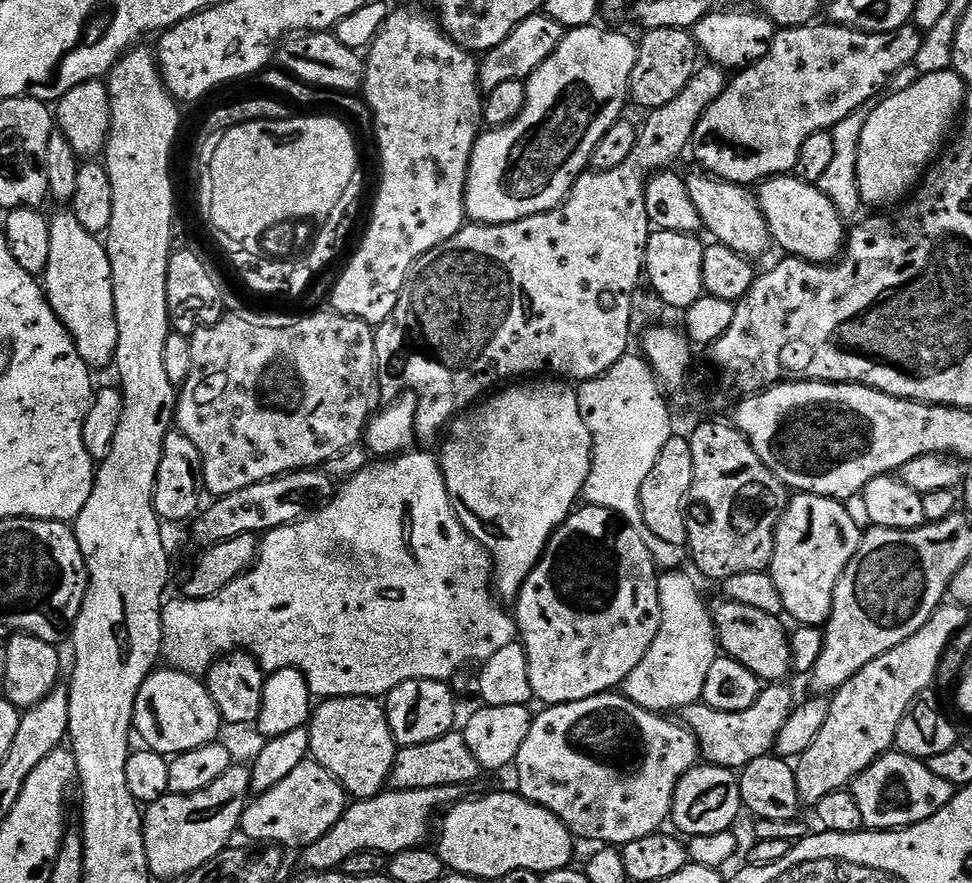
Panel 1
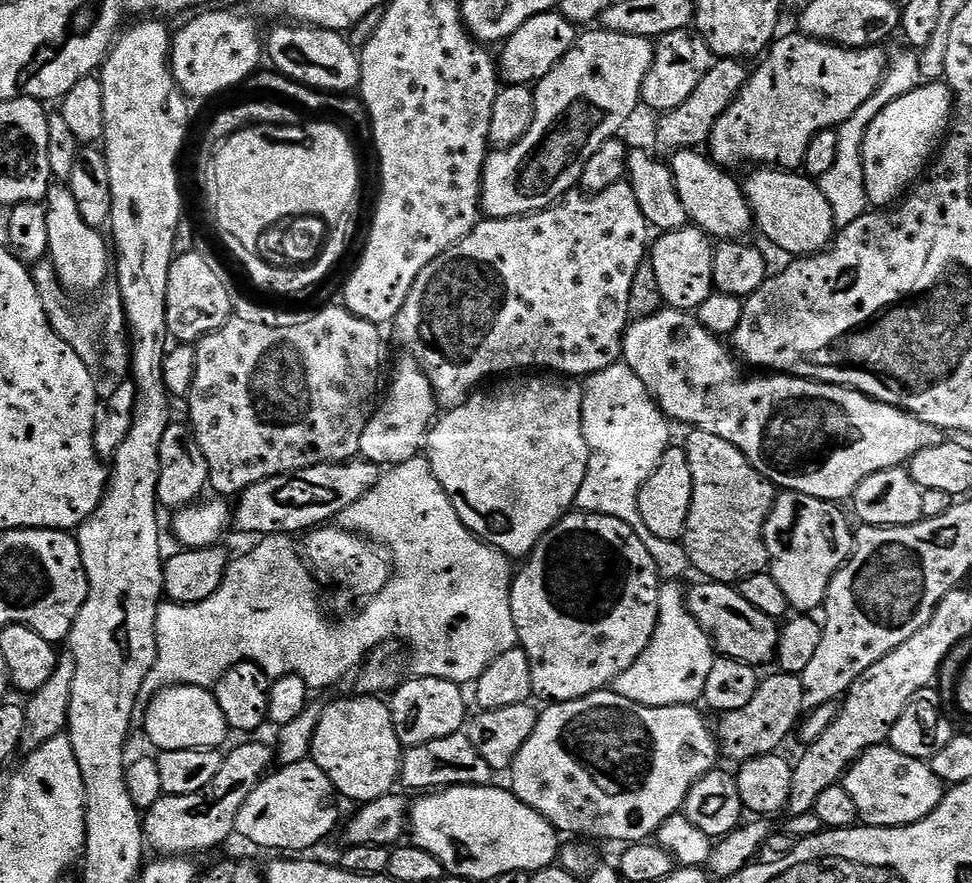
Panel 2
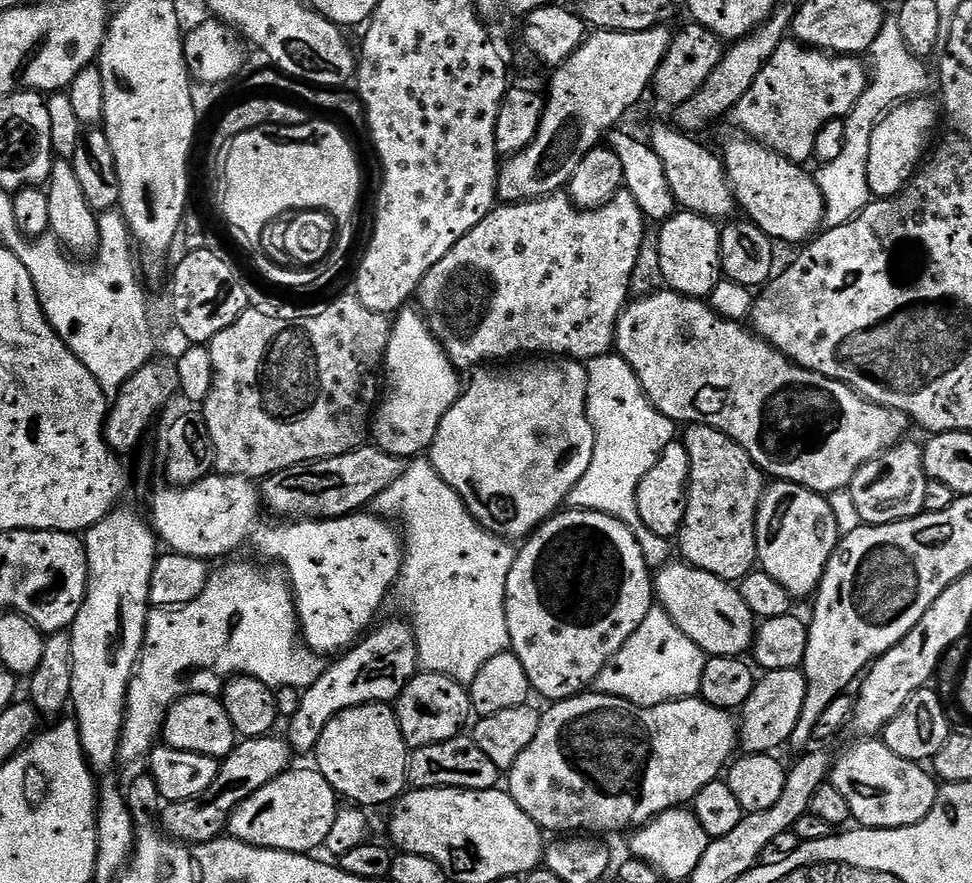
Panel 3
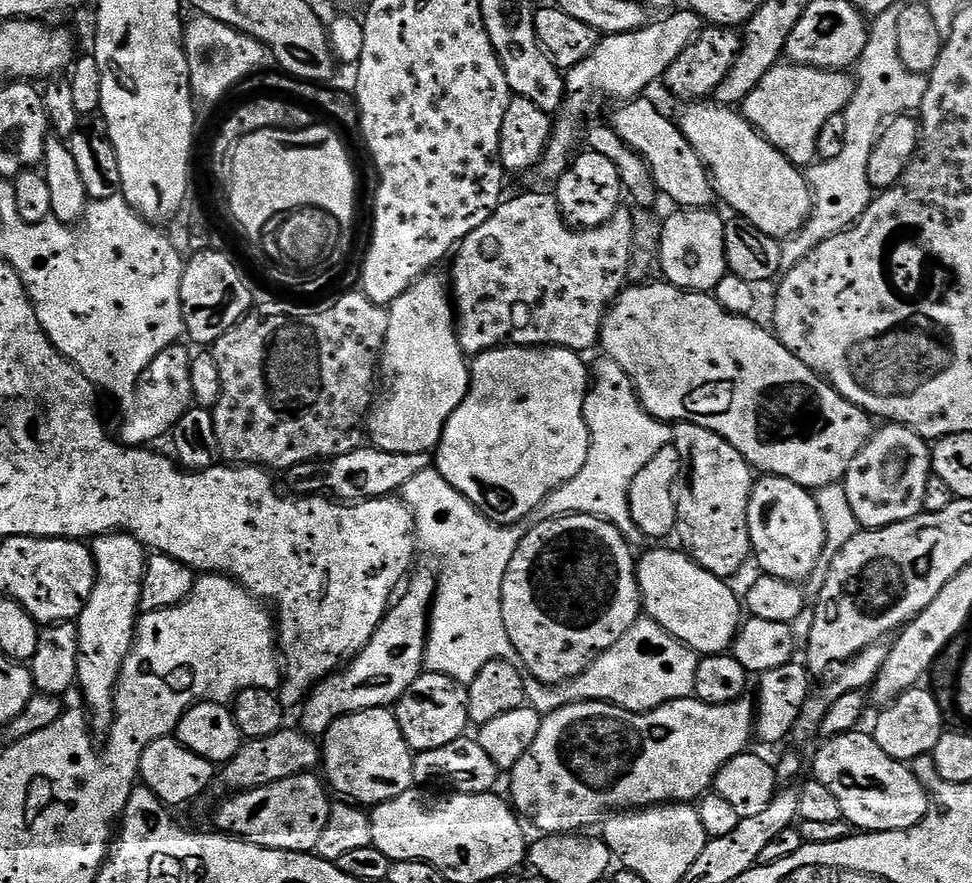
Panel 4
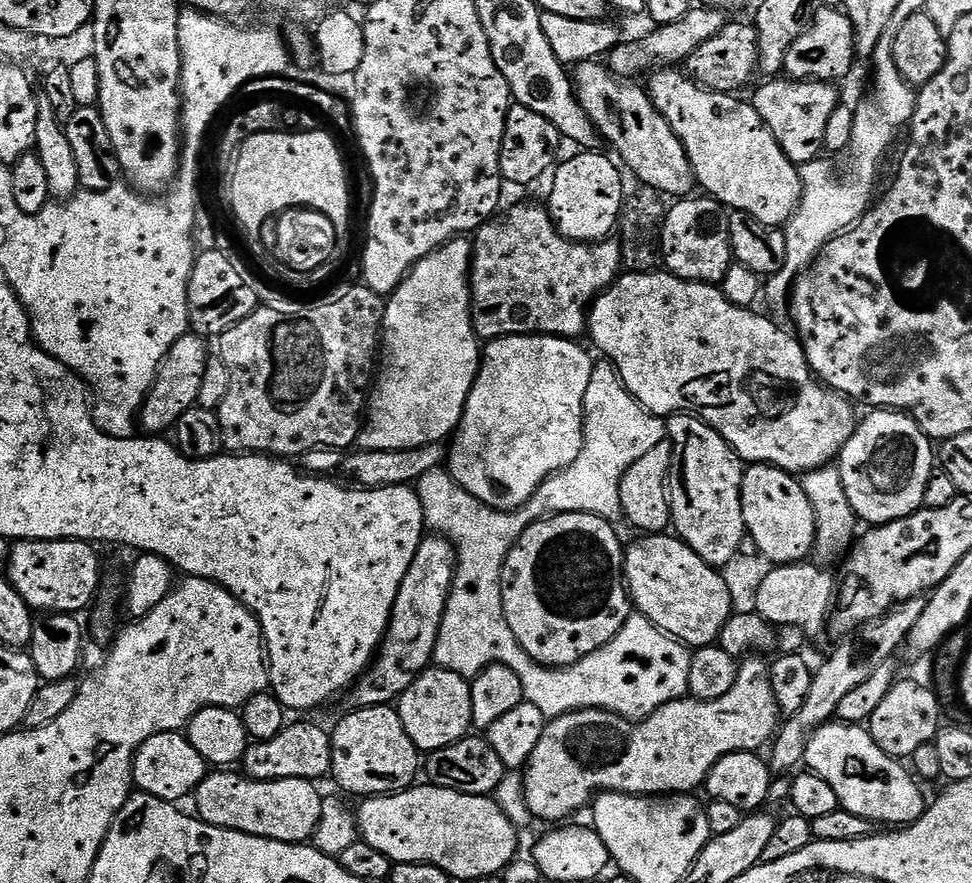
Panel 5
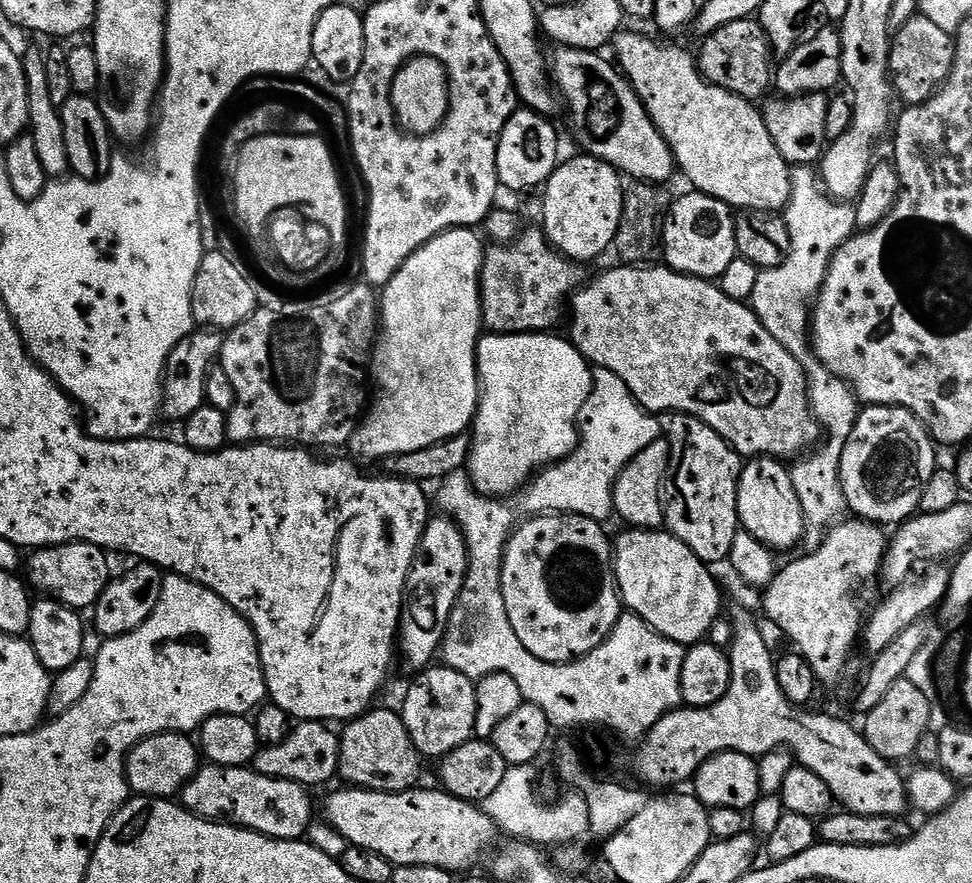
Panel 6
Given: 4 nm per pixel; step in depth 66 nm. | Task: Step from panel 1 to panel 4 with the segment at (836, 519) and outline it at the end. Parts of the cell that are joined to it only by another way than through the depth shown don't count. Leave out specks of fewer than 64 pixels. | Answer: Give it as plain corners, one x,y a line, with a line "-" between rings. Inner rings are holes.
761,475
753,483
750,494
748,529
752,543
752,556
760,563
759,571
763,575
793,582
804,582
808,575
816,572
816,563
824,549
826,528
822,522
822,514
818,510
815,495
809,489
798,486
781,476

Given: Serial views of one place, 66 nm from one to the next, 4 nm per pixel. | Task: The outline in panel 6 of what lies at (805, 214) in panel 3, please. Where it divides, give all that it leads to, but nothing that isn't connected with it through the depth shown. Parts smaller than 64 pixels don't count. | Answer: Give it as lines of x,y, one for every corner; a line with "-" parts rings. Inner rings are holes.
621,31
614,41
618,67
644,103
648,117
670,146
676,167
681,173
684,171
685,178
692,183
689,185
697,192
705,192
708,196
726,202
734,210
783,213
790,202
792,168
782,158
782,154
778,154
774,138
770,138
770,130
766,130
763,111
753,101
744,100
733,92
708,83
701,76
693,53
691,56
672,44
659,44
648,36
628,31

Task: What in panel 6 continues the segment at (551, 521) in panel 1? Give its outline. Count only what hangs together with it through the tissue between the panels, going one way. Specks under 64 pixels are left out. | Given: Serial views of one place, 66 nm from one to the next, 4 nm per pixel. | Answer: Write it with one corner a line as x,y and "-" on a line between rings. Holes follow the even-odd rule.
514,332
511,334
484,334
480,341
476,343
476,378
480,381
480,404
476,408
476,418
472,422
470,429
470,439
472,442
472,452
468,456
466,471
472,481
472,487
480,493
481,497
508,498
513,494
519,493
526,484
529,483
541,470
557,464
559,460
565,460
573,452
578,443
578,421
580,411
590,398
592,393
592,374
593,365
589,364
584,357
572,344
571,339
556,334
545,334
542,332

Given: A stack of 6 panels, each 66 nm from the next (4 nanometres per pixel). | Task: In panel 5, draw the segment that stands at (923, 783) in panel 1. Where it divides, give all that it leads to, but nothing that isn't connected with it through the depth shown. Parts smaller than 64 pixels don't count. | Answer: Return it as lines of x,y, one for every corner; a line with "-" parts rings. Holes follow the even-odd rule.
839,722
821,725
809,738
803,763
807,771
833,788
843,811
858,814
858,818
870,820
873,825
907,826
924,813
923,790
897,757
886,754
886,750
874,742
867,727

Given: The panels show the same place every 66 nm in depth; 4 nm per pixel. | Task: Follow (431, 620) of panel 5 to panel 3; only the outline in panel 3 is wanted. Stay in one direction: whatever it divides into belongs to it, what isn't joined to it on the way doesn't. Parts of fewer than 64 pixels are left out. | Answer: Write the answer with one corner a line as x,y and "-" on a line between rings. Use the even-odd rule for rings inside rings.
384,624
378,628
369,631
343,655
333,659
336,661
333,664
331,661
324,673
309,688
300,692
298,710
294,710
294,714
286,720
286,739
297,753
311,753
326,722
330,722
330,718
334,718
342,710
363,704
392,704
412,681
412,677
417,675
416,641
411,627

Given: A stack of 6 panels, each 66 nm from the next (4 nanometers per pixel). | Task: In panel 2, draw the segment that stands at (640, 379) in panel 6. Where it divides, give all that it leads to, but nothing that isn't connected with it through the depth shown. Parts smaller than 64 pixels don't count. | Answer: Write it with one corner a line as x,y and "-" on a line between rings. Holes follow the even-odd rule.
667,306
660,309
659,312
649,316
641,316
633,319
627,330
624,332
624,351
622,353
623,363
629,364
633,370
642,378
642,382
647,386
648,392
664,415
669,421
677,422
681,420
684,424
692,424
693,429
713,432
718,437
724,437
736,448
742,450
749,462
764,475
767,480
771,480
777,489
790,492
801,492
807,496
813,496
819,500
831,500
841,502
840,500
851,501
856,494
856,488
870,474
881,472
883,468
898,468
907,465
918,450
926,446
934,446
941,443
941,429
927,424
917,417
913,412
907,412
905,408
895,408
886,402
878,402
861,392
855,392
853,388
841,388
838,384
822,384
819,380
804,380
800,376
786,376
783,374
752,374
756,376
744,376
745,369
741,361
734,355
733,349
721,337
715,336
710,330
702,326
699,315
691,312
683,312
677,308

